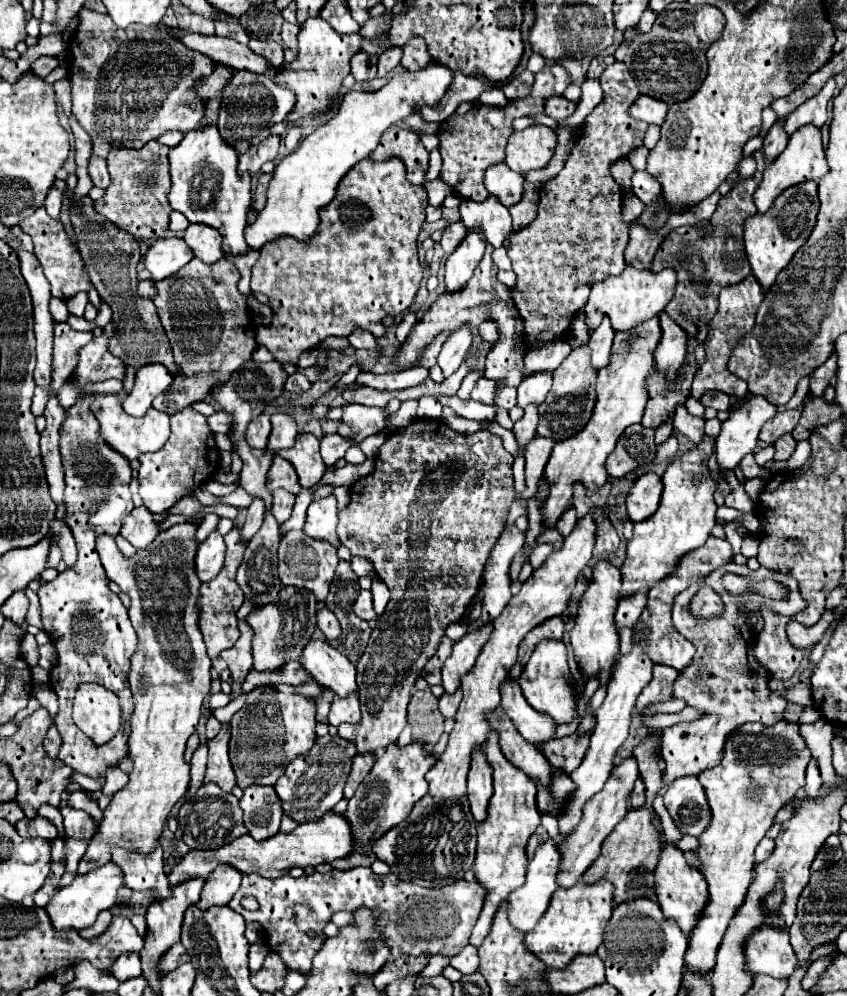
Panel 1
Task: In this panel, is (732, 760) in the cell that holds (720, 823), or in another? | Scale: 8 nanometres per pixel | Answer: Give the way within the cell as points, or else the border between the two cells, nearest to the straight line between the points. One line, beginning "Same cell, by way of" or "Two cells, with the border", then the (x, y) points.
Same cell, by way of (733, 792)

